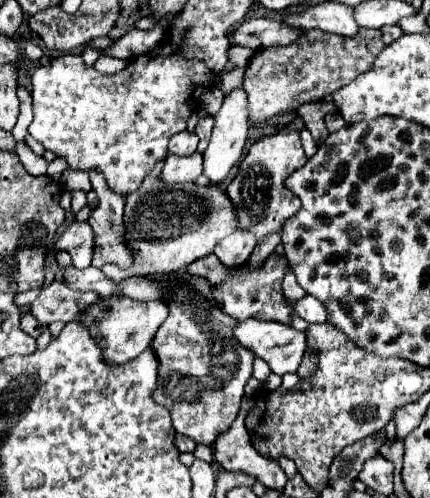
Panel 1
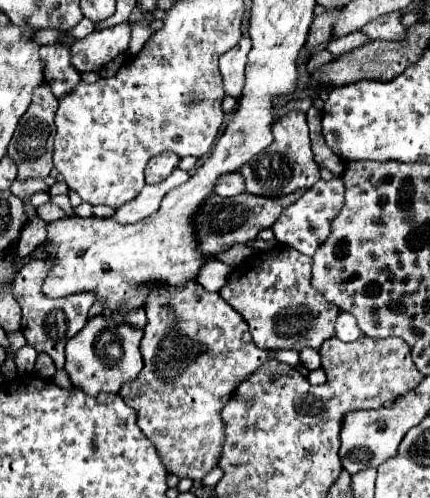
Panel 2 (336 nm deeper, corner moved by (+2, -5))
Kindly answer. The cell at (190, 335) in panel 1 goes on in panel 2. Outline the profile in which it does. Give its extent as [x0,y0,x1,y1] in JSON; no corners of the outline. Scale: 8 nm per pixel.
[120,279,300,481]

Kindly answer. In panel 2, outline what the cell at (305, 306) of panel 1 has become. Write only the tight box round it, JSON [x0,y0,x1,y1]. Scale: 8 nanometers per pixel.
[334,313,360,341]

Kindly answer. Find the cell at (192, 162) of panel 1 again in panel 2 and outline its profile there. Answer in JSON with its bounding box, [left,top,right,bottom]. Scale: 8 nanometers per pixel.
[214,173,244,197]

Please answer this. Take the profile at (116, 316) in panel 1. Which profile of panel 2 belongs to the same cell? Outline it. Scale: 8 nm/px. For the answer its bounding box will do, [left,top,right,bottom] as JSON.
[66,315,144,395]

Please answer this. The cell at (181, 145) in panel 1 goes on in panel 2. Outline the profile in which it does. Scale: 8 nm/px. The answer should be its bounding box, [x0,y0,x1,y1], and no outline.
[146,151,180,185]

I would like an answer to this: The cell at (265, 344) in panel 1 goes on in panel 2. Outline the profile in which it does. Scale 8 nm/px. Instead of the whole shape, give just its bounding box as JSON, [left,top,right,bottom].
[300,347,320,369]

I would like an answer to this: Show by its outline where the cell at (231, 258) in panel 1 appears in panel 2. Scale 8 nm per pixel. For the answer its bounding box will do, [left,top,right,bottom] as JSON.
[272,179,344,255]

